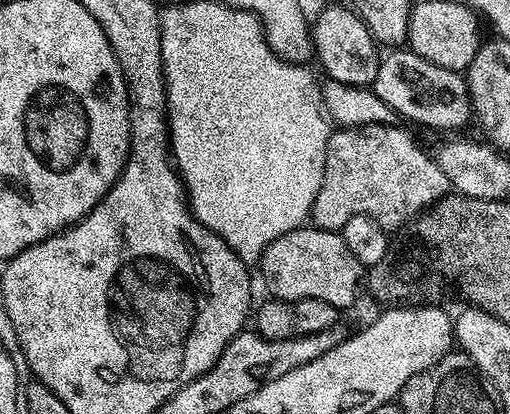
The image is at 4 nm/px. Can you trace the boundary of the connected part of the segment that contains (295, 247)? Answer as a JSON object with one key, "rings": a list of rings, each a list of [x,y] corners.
{"rings":[[[311,224],[273,240],[263,250],[257,270],[268,284],[270,297],[280,302],[325,300],[336,308],[344,308],[353,305],[365,290],[365,267],[349,252],[342,233],[321,230]]]}

